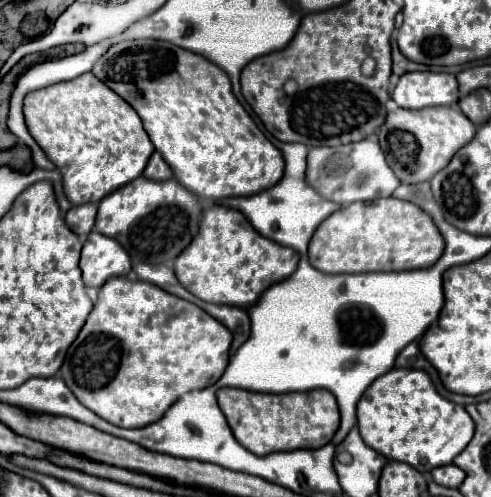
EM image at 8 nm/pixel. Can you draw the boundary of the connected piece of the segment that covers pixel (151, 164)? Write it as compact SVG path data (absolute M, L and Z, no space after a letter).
M153 152L151 158L149 158L149 162L147 162L147 168L145 168L143 176L149 178L149 180L171 180L173 172L167 166L167 162L157 152Z

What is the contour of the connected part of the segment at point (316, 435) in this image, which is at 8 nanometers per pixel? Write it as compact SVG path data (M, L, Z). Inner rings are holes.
M219 388L219 408L223 410L235 440L257 456L297 448L321 448L331 442L339 426L339 408L329 390L261 394L241 388Z

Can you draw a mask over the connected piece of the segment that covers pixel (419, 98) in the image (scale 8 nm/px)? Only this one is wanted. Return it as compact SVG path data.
M407 72L399 78L391 98L401 108L451 106L459 100L457 80L447 72Z

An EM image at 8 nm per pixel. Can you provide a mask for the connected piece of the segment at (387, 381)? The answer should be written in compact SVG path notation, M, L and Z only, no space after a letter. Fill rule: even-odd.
M393 368L379 376L357 404L357 428L367 446L387 460L407 462L421 474L451 464L471 442L475 424L467 410L439 396L431 378L423 370Z

